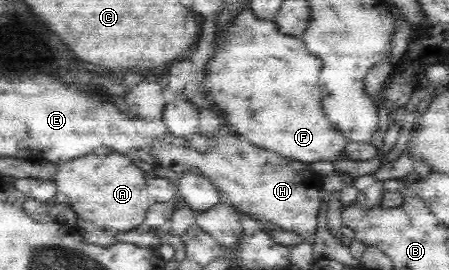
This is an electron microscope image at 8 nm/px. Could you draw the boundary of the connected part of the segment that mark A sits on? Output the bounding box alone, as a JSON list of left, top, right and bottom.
[53,147,150,233]

